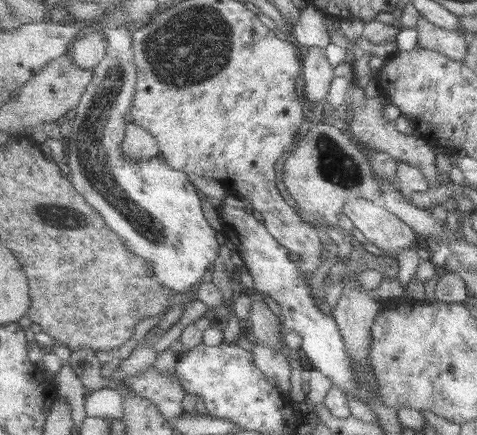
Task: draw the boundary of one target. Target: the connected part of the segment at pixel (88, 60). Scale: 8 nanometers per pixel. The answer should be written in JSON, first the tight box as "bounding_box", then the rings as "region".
{"bounding_box":[74,32,109,70],"region":[[[102,32],[81,35],[74,43],[76,62],[84,69],[95,70],[109,55],[108,38]]]}

